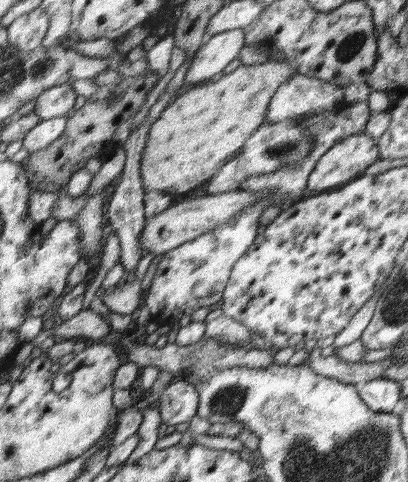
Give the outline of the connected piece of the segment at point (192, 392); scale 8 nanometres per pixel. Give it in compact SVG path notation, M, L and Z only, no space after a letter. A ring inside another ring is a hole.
M178 380L163 395L155 398L160 402L162 421L169 425L184 428L198 415L201 404L201 392L192 383Z

